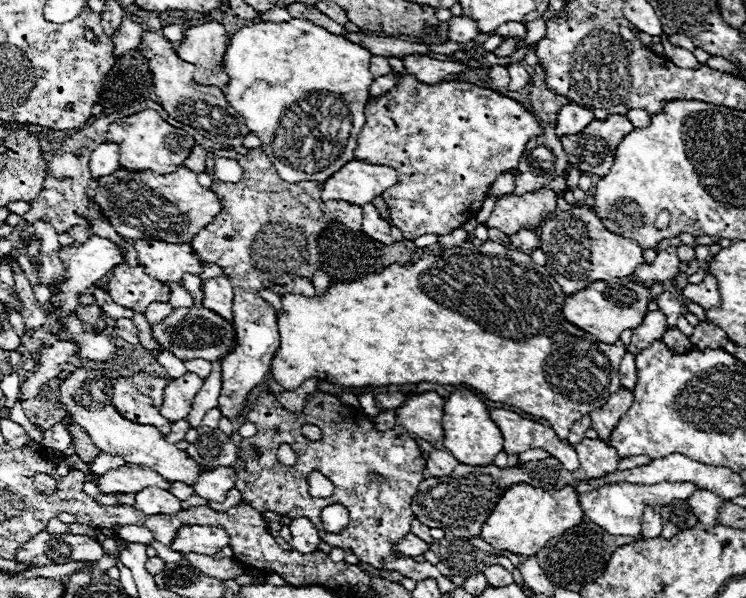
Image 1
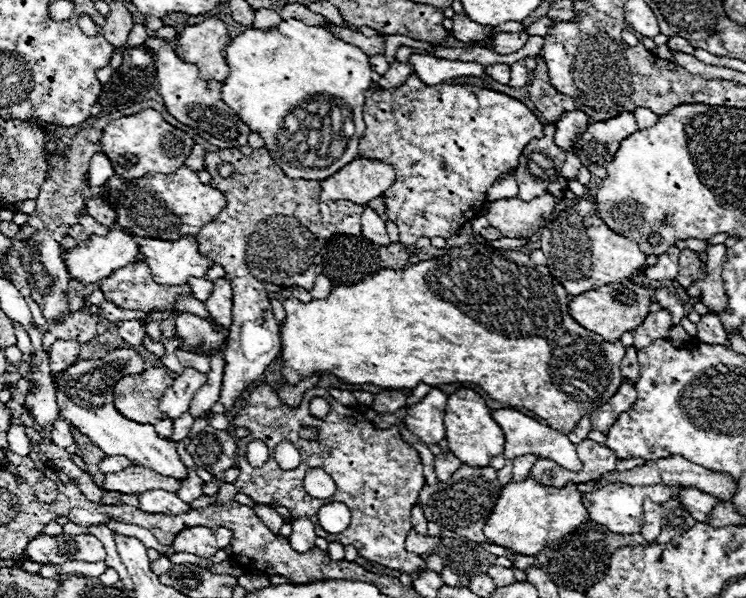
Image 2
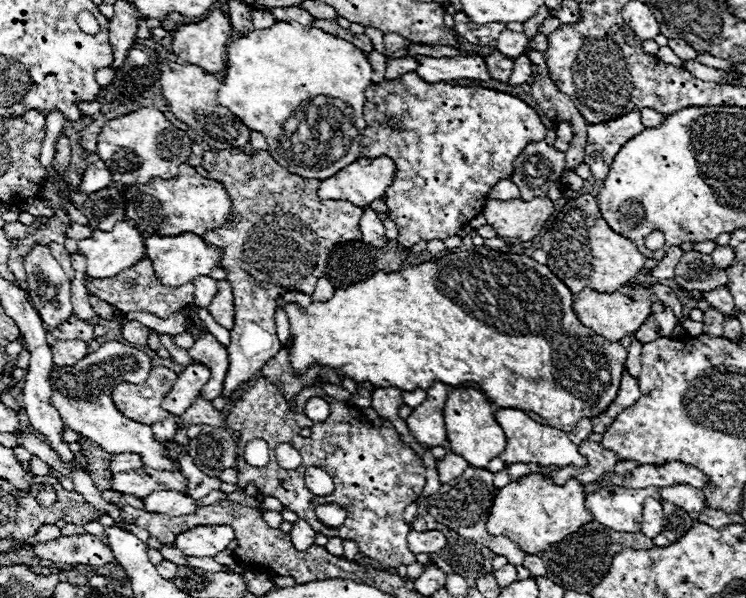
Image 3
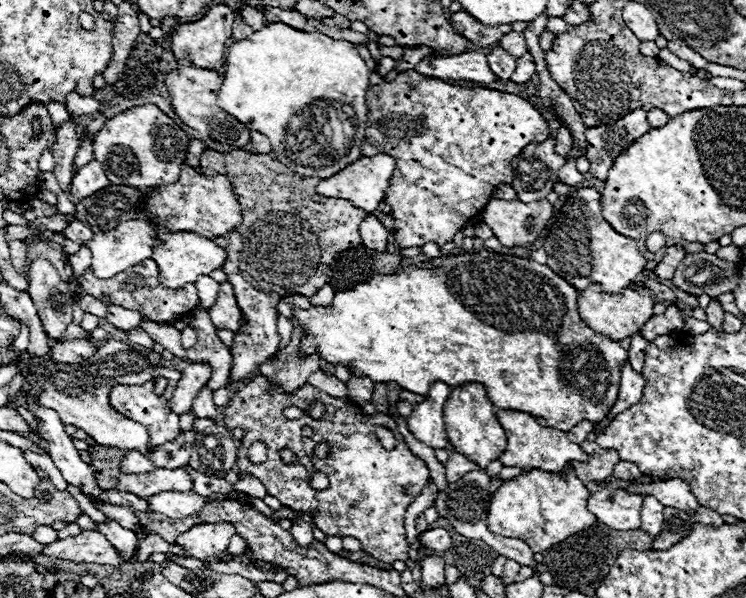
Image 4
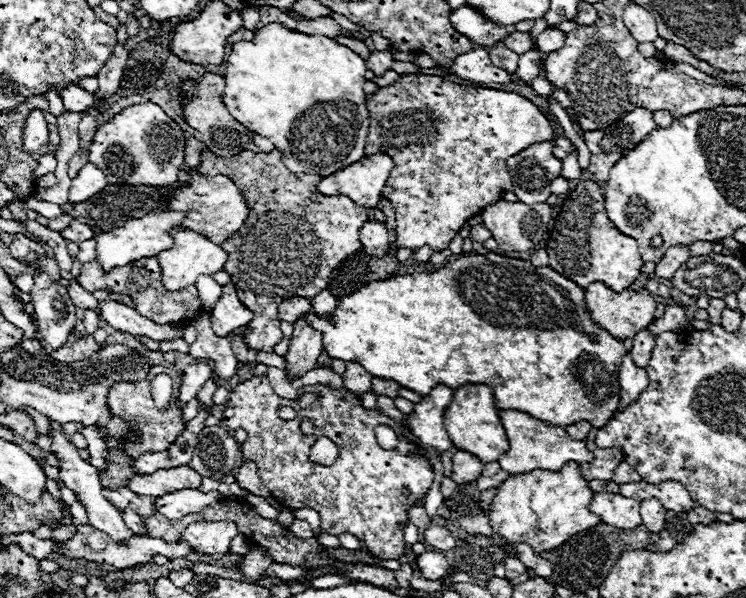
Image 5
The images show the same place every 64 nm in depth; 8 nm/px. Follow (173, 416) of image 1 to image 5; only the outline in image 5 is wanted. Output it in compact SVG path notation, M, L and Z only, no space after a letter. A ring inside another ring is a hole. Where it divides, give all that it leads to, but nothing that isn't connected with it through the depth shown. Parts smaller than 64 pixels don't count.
M194 362L184 370L182 384L180 384L180 396L178 402L180 406L186 406L188 400L196 398L196 392L204 386L204 382L214 374L214 368L204 362Z

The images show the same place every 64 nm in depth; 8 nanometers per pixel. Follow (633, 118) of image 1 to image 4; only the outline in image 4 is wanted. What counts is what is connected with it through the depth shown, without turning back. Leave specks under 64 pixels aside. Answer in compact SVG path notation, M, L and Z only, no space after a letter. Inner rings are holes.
M648 110L648 122L650 122L650 126L652 128L658 128L658 126L664 126L664 124L668 124L668 120L670 120L670 116L666 114L666 112L662 112L662 110Z

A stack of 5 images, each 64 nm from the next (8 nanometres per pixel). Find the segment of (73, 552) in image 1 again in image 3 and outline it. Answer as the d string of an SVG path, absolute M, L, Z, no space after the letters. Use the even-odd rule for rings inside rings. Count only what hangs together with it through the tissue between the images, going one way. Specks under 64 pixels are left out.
M60 536L46 544L46 552L42 552L42 544L32 546L34 554L52 562L66 564L90 564L90 566L106 566L114 560L114 552L106 546L98 536Z

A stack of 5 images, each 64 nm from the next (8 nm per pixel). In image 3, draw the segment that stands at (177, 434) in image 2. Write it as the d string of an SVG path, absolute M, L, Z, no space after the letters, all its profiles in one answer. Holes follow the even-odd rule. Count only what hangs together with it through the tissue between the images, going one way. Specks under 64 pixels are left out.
M196 398L196 402L186 410L186 414L180 416L180 426L190 426L190 424L212 424L212 426L222 426L222 414L212 406L212 402L204 398Z

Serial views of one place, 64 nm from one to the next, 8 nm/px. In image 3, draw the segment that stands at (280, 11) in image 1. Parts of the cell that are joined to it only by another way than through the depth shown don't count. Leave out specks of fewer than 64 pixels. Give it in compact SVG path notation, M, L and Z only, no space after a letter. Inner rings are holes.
M252 10L252 24L256 30L262 30L262 28L268 28L272 26L276 20L270 16L268 10Z

